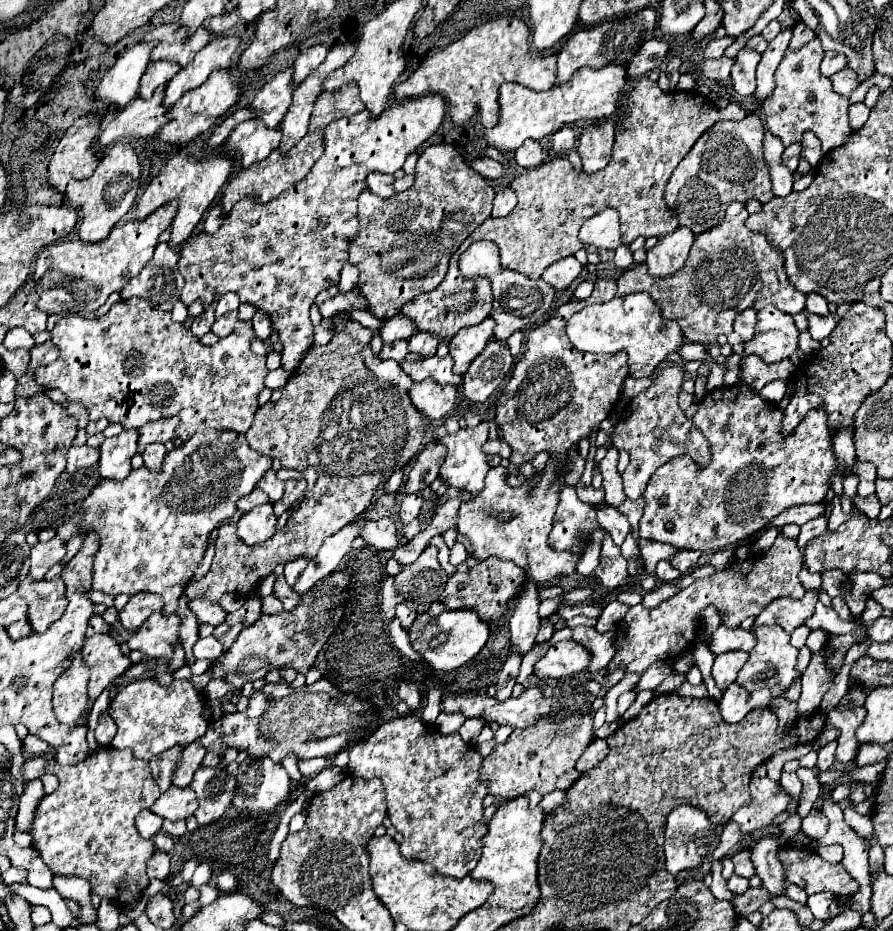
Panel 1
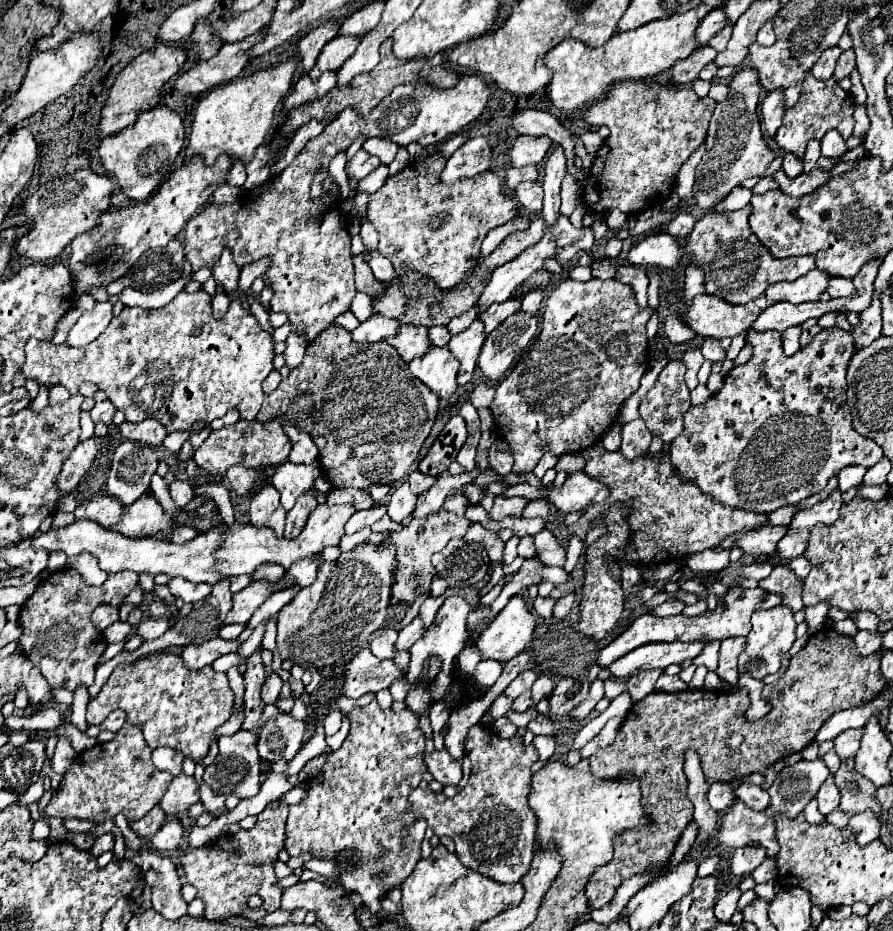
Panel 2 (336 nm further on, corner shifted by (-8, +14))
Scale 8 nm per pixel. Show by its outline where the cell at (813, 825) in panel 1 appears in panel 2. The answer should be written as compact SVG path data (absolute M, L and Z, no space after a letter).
M832 776L820 786L820 790L818 790L818 794L816 794L816 800L818 800L818 810L820 810L824 816L830 814L830 812L838 806L838 802L840 802L840 792L836 790L836 784L834 784Z

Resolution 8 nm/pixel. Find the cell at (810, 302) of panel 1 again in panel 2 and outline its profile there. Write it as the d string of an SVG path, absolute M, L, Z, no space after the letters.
M830 278L826 292L828 292L832 298L848 296L848 294L852 294L852 280L850 280L850 278Z

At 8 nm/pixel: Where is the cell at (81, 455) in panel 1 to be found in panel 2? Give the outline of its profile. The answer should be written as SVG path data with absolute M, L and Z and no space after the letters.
M94 438L78 442L78 446L72 450L72 454L68 456L68 460L62 466L62 472L58 478L60 492L66 494L78 486L80 478L88 472L94 456L96 456L96 440Z

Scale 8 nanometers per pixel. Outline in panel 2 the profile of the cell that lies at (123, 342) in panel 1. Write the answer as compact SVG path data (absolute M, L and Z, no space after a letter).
M204 290L178 292L176 298L154 310L140 306L124 306L120 316L114 316L108 328L84 348L70 348L66 344L52 344L42 340L28 340L25 345L26 360L22 372L40 384L62 384L68 390L78 388L82 382L94 382L112 400L112 404L126 414L128 422L142 422L154 418L166 426L168 432L190 430L194 422L212 422L222 418L228 410L238 410L240 418L254 420L262 402L262 380L274 370L274 340L258 324L258 320L242 308L240 300L232 300L222 320L212 318L210 296Z

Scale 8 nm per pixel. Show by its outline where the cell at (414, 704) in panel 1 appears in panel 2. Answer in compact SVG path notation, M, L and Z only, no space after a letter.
M386 630L384 634L372 638L372 642L370 642L372 654L376 654L378 658L394 658L394 654L396 654L396 646L394 646L396 638L398 638L396 630Z

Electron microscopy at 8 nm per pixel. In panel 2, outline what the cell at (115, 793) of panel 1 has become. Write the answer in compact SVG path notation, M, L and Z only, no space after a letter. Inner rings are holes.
M124 724L114 740L106 744L96 744L86 750L86 762L78 758L70 770L64 774L58 790L46 806L48 816L58 818L78 818L92 820L94 824L102 824L112 820L116 814L124 814L128 824L140 820L150 812L154 804L160 802L164 790L172 782L172 774L160 772L152 766L150 760L152 750L144 742L140 728L132 724ZM96 758L96 760L94 760Z

